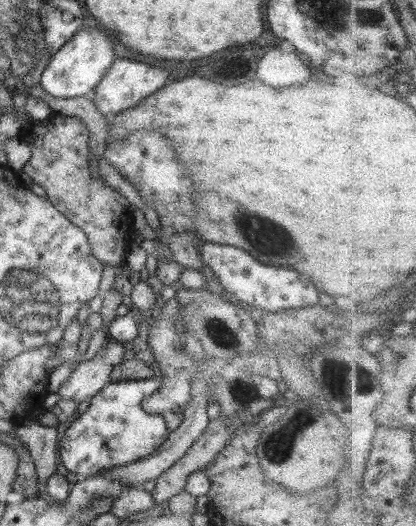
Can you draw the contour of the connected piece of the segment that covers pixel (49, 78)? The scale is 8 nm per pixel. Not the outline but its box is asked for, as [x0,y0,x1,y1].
[39,30,114,98]

